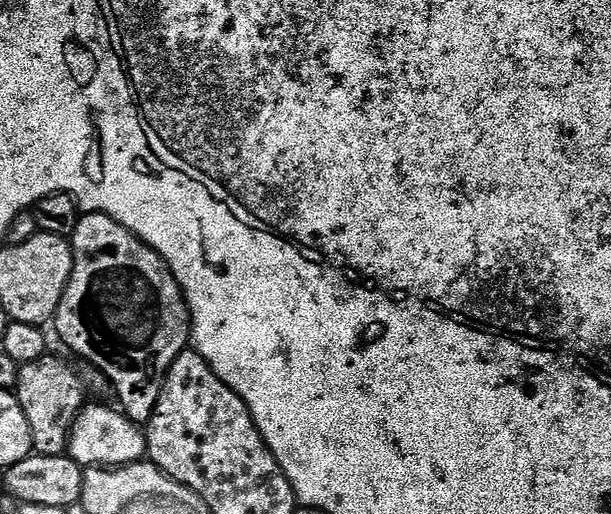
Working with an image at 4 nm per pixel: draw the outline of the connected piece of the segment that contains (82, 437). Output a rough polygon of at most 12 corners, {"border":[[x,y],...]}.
{"border":[[89,402],[66,454],[79,467],[125,467],[147,456],[123,410]]}

